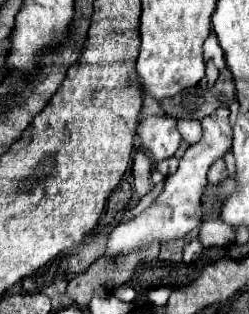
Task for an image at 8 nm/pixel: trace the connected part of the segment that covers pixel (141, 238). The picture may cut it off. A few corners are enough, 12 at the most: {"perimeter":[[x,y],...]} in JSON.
{"perimeter":[[229,108],[201,120],[163,192],[109,234],[107,256],[201,224],[209,166],[231,150]]}

